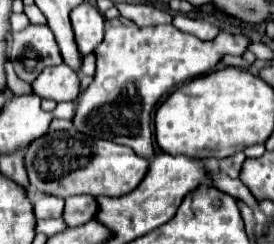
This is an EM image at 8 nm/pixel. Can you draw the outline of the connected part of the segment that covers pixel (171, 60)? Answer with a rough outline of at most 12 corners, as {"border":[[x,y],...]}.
{"border":[[118,18],[96,48],[72,122],[154,158],[162,96],[242,56],[250,36],[204,42]]}

